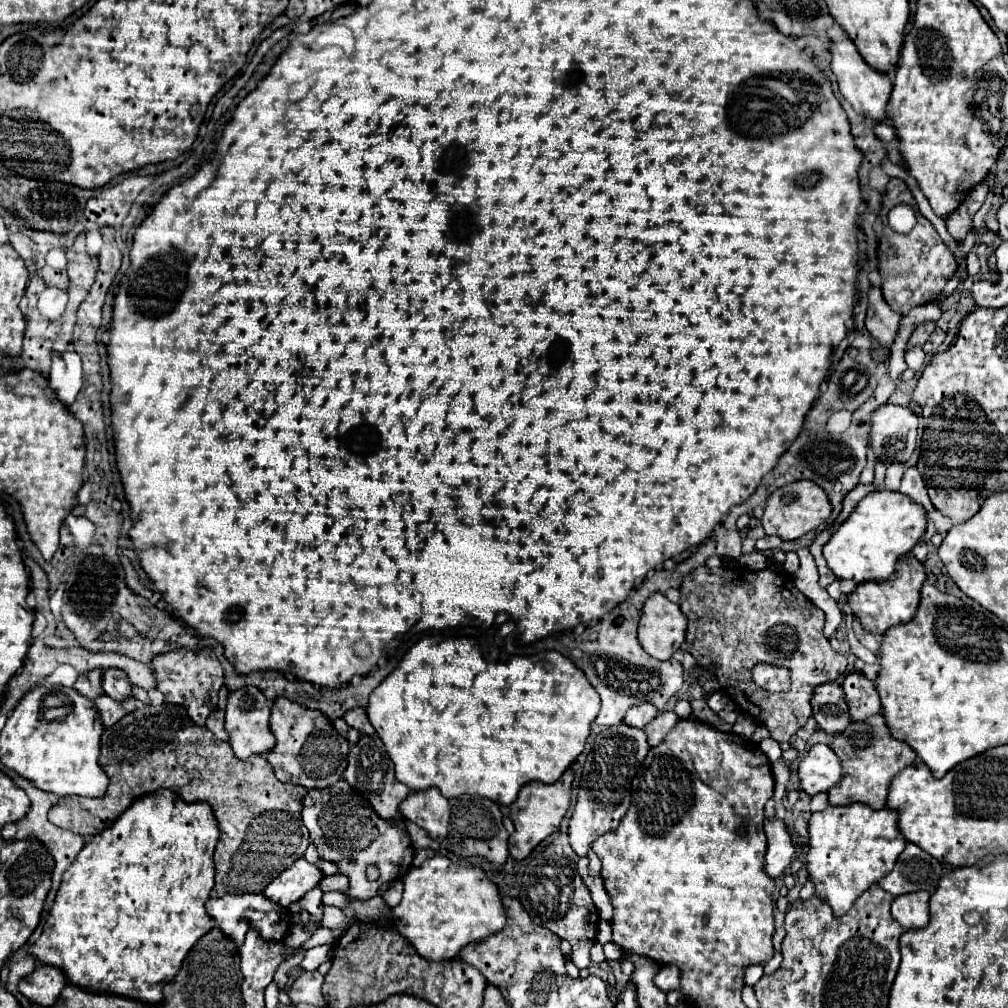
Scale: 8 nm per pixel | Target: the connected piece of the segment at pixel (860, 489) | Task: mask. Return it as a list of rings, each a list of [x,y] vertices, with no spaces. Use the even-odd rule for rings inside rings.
[[[867,484],[867,486],[857,486],[855,490],[851,490],[847,496],[845,496],[845,500],[849,500],[851,502],[851,506],[855,506],[867,492],[873,492],[875,490],[875,486],[873,484]]]

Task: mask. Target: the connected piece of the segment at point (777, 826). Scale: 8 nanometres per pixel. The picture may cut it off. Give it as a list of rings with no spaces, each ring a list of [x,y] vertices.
[[[777,818],[765,820],[767,834],[767,854],[765,854],[765,872],[775,880],[785,874],[789,864],[793,862],[795,848],[785,830],[785,824]]]

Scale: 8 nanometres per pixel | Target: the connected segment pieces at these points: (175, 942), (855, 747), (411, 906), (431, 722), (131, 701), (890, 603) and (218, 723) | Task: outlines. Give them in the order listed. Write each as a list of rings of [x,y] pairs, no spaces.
[[[167,792],[143,794],[143,798],[139,796],[117,818],[117,822],[113,822],[107,830],[101,830],[99,834],[95,834],[93,840],[83,846],[81,854],[77,856],[77,862],[73,862],[73,866],[69,866],[69,870],[65,872],[61,888],[55,896],[53,908],[49,910],[49,916],[45,920],[41,938],[29,948],[29,952],[37,960],[41,960],[43,964],[51,964],[51,966],[57,966],[57,968],[65,970],[65,976],[69,978],[69,982],[77,982],[77,986],[85,986],[85,990],[109,990],[111,994],[125,994],[127,998],[137,998],[137,1000],[149,1002],[149,1004],[161,1002],[161,1000],[149,1000],[147,992],[153,986],[161,986],[165,982],[171,982],[175,978],[175,974],[179,972],[185,954],[193,948],[193,944],[203,934],[207,934],[213,928],[213,920],[205,912],[205,902],[209,900],[211,888],[215,884],[213,852],[215,852],[219,836],[221,836],[221,830],[217,826],[217,818],[213,816],[213,810],[211,810],[209,804],[205,804],[205,802],[183,802],[177,794],[167,794]]]
[[[873,714],[865,718],[863,722],[851,722],[849,728],[835,736],[835,742],[831,748],[841,758],[841,764],[845,766],[845,774],[833,790],[829,790],[829,802],[833,806],[863,802],[875,810],[883,808],[887,804],[889,784],[891,780],[907,766],[911,766],[917,760],[917,754],[911,750],[907,742],[899,742],[891,736],[891,730],[887,726],[887,718],[881,714]]]
[[[433,856],[425,860],[419,868],[411,868],[405,876],[405,892],[399,906],[393,908],[397,930],[409,938],[415,950],[429,960],[451,960],[459,950],[475,940],[487,938],[495,930],[501,930],[507,924],[507,912],[501,902],[499,888],[491,882],[487,872],[469,862],[453,862],[447,856]]]
[[[425,636],[415,646],[411,646],[411,650],[403,656],[399,666],[373,690],[369,704],[367,704],[367,716],[373,724],[373,728],[377,730],[379,738],[383,740],[389,758],[395,764],[397,780],[407,784],[411,790],[423,790],[423,788],[435,786],[441,790],[441,794],[445,794],[449,798],[457,798],[461,794],[477,794],[477,796],[485,796],[489,800],[509,806],[517,798],[517,792],[523,784],[527,784],[531,780],[553,784],[559,780],[559,776],[581,754],[581,750],[585,746],[585,738],[589,736],[591,720],[595,720],[595,716],[599,714],[599,708],[601,708],[601,698],[599,698],[597,690],[589,684],[587,676],[581,670],[577,670],[577,666],[569,658],[565,658],[563,654],[559,654],[555,650],[541,652],[535,656],[501,658],[493,652],[489,654],[487,650],[481,648],[481,644],[477,640],[471,640],[471,638],[463,640],[463,638],[447,638],[447,636],[445,638]]]
[[[101,694],[101,696],[95,698],[93,702],[95,702],[95,706],[97,706],[97,710],[99,710],[99,716],[101,716],[101,722],[103,722],[105,726],[113,726],[113,724],[119,722],[125,714],[129,714],[133,708],[137,708],[135,696],[129,696],[129,698],[121,700],[121,702],[117,702],[117,700],[109,698],[107,694]]]
[[[911,554],[901,556],[897,560],[897,568],[893,576],[885,582],[861,582],[855,592],[849,596],[849,606],[853,614],[861,620],[863,628],[871,634],[885,634],[889,628],[905,624],[915,618],[919,602],[921,602],[921,586],[927,580],[925,566]]]
[[[213,710],[211,716],[207,718],[207,728],[215,734],[219,740],[227,740],[227,730],[225,730],[225,720],[223,720],[223,710]]]

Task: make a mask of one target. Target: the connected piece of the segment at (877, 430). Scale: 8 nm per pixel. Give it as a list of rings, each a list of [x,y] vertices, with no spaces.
[[[881,404],[871,414],[871,448],[885,466],[907,462],[915,450],[917,416],[897,404]]]

